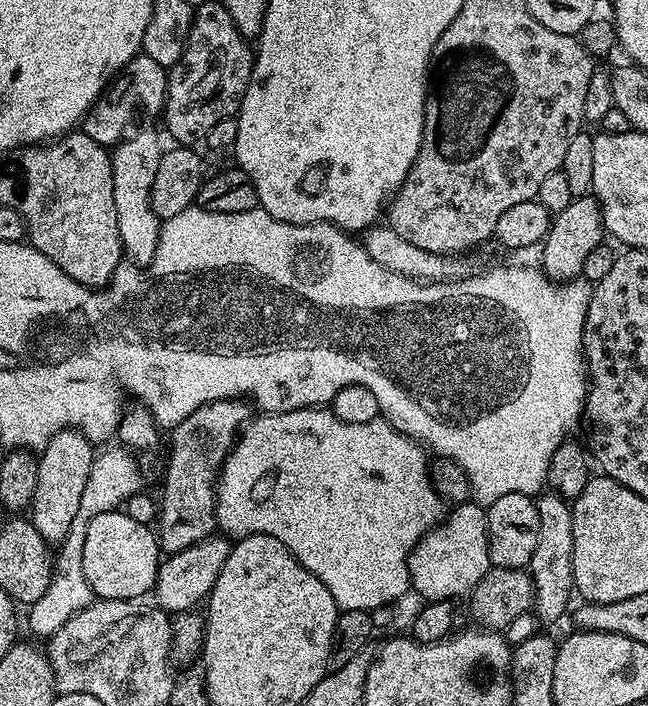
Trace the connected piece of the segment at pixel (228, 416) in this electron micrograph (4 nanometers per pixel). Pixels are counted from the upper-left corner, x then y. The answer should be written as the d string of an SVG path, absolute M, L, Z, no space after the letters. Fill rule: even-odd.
M247 399L215 400L190 414L171 429L168 469L164 472L164 497L158 500L158 539L161 553L181 552L217 531L216 486L224 459L232 451L242 426L253 419Z

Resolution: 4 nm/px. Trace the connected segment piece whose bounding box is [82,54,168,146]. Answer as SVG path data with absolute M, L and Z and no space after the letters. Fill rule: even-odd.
M137 54L116 73L104 93L97 98L94 106L84 115L82 130L87 136L94 138L94 142L105 146L115 146L124 139L129 131L128 123L135 118L139 108L144 112L163 113L164 100L167 96L168 74L165 68L158 66L158 62L154 62L154 58Z

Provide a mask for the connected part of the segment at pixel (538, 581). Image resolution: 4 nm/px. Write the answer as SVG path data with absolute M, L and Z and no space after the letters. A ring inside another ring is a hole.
M557 494L541 495L536 500L538 510L538 546L534 546L534 558L528 563L527 571L536 591L534 616L546 623L565 619L569 611L568 599L574 596L572 583L572 551L574 550L574 522L569 501Z

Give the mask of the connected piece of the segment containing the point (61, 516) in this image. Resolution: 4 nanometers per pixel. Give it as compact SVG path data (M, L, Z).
M65 428L39 453L38 486L34 486L30 519L34 530L42 534L49 546L63 544L66 534L70 534L70 526L78 514L78 502L82 502L82 490L86 490L90 478L93 459L92 441L74 428Z

